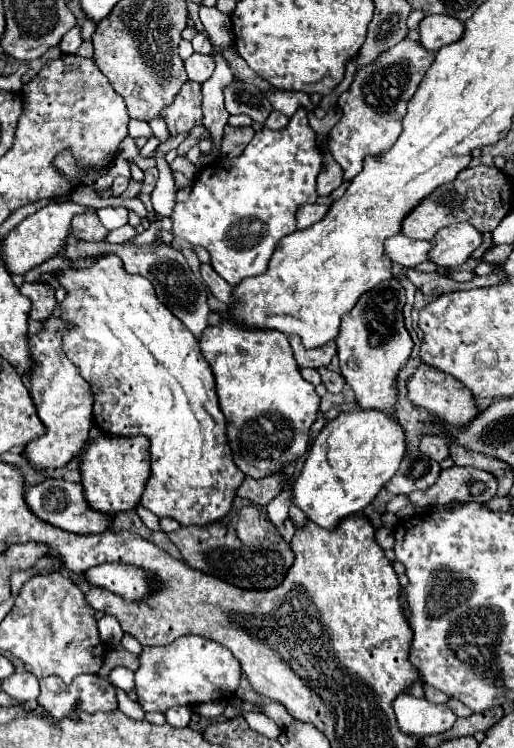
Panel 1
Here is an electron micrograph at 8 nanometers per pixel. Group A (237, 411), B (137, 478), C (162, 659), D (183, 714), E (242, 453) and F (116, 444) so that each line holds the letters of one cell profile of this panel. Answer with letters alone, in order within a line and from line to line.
A E
B F
C
D

